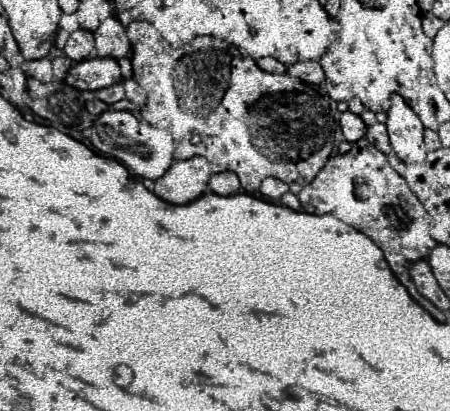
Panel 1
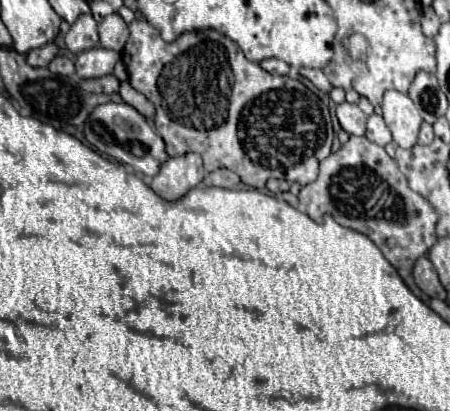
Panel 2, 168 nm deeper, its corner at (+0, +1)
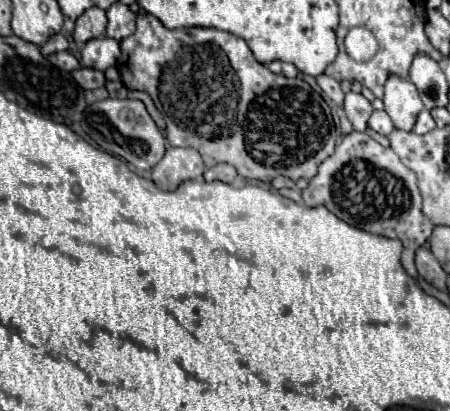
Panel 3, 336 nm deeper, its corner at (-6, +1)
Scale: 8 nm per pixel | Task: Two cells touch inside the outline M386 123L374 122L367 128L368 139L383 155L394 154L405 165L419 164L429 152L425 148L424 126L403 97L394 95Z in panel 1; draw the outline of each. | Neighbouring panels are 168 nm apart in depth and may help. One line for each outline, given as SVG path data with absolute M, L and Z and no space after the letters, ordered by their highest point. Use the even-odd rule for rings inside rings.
M394 95L387 114L385 127L394 157L405 165L422 163L429 151L425 148L425 128L413 108L406 104L403 97Z
M374 122L370 125L370 127L367 128L365 139L368 139L376 149L382 151L383 155L388 156L390 153L393 153L385 123Z

